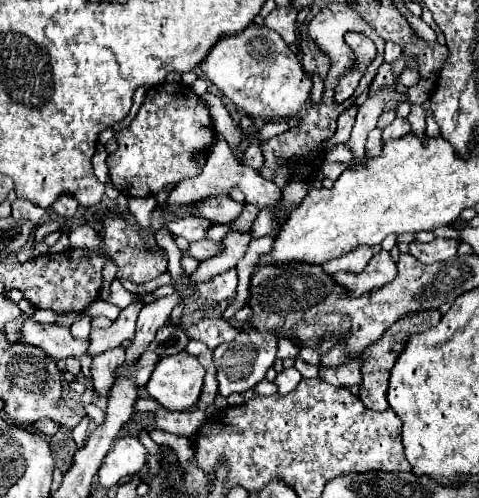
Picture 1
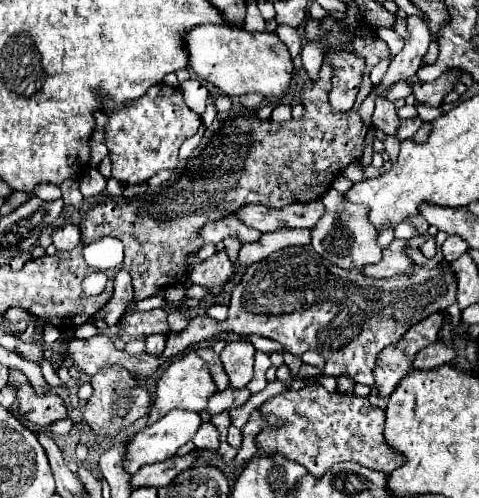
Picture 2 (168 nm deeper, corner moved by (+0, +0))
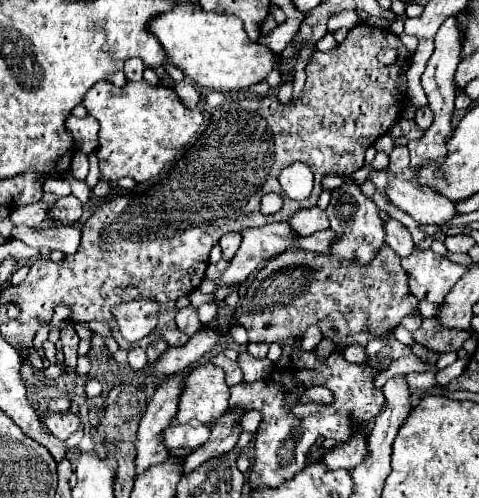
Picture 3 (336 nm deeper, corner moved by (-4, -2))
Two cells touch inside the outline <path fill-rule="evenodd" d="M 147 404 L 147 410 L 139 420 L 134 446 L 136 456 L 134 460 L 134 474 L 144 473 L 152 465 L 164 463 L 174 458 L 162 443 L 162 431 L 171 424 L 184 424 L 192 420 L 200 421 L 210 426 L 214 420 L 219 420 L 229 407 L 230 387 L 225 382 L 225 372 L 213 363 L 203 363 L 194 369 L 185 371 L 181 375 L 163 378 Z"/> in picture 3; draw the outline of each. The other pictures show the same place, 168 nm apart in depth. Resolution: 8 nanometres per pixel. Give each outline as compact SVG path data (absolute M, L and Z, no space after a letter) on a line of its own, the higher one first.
M203 363L194 369L183 373L183 388L177 408L176 417L172 424L184 424L192 420L200 421L203 425L210 426L214 420L219 420L229 407L230 387L225 382L225 372L213 363Z
M183 374L172 376L171 378L163 378L158 388L154 391L155 393L148 401L147 410L143 414L143 417L141 417L141 420L139 420L136 440L134 441L136 450L134 460L135 476L144 473L152 465L164 463L164 461L174 458L169 452L169 449L165 448L162 443L162 431L163 429L169 428L172 424L172 419L176 417L181 390L183 388L182 381Z

